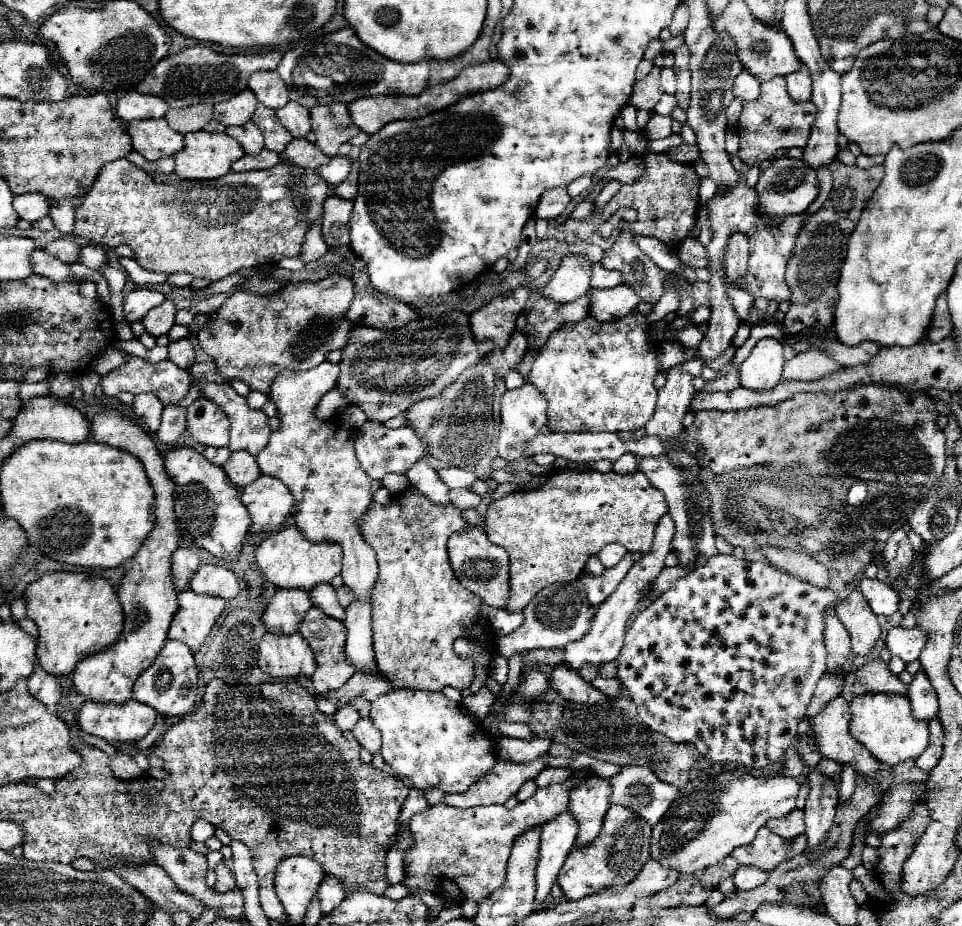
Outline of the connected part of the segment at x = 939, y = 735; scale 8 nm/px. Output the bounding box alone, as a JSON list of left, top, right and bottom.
[915,719,943,771]

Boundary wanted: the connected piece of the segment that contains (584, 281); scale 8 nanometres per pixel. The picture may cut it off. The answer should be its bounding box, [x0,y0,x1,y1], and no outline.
[543,255,591,303]

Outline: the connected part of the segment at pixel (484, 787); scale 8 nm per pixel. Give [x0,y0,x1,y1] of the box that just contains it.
[443,755,545,809]

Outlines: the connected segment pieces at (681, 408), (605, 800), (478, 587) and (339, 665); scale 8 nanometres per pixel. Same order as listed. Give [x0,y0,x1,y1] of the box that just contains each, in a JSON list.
[[645,367,695,441],[569,777,611,847],[449,527,509,609],[299,607,355,695]]

